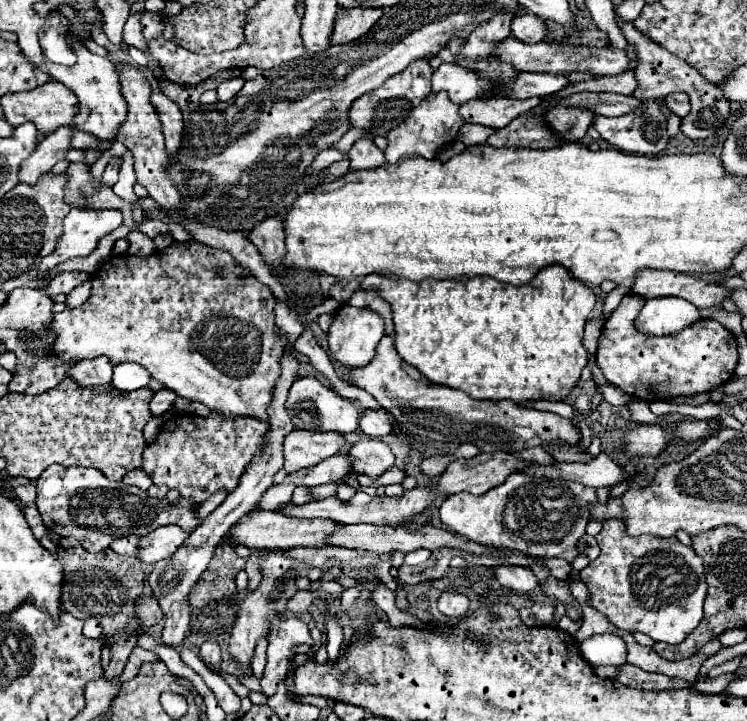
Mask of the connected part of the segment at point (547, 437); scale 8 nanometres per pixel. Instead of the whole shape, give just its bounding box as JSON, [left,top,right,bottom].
[347,336,581,452]

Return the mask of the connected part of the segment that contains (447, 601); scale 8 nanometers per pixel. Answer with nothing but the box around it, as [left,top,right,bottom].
[437,592,469,622]

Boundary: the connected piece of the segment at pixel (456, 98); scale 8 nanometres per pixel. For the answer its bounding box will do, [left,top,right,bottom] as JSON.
[431,64,485,102]

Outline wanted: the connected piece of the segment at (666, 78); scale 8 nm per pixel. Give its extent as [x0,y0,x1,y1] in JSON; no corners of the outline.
[617,18,731,138]

